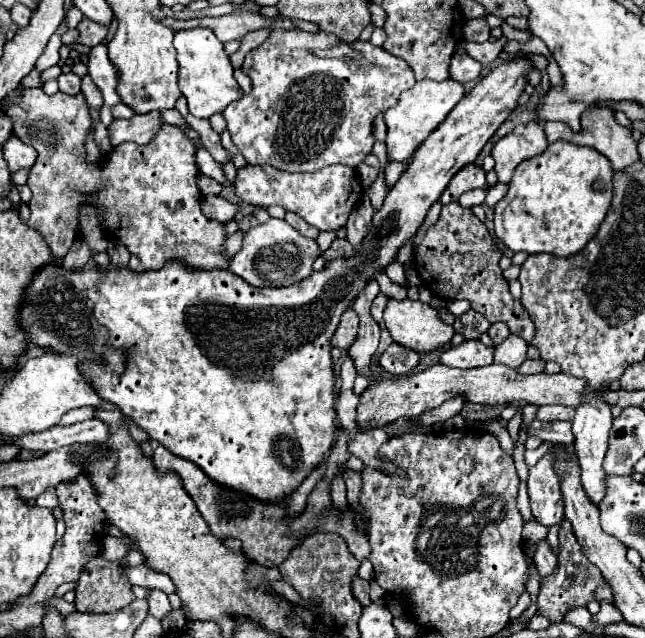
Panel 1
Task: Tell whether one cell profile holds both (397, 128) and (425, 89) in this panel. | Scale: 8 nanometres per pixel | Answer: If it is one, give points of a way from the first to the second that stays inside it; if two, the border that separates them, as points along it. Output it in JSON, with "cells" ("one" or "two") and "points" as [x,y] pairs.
{"cells":"one","points":[[417,111]]}

